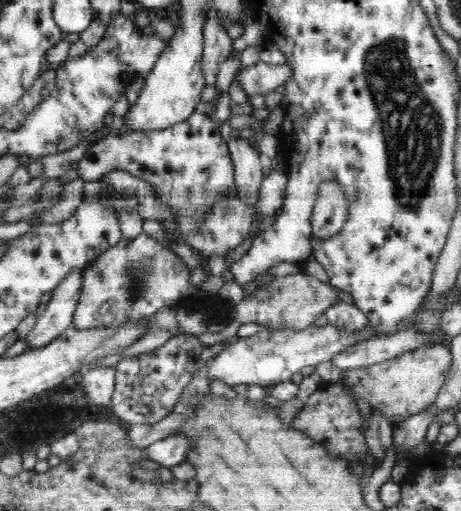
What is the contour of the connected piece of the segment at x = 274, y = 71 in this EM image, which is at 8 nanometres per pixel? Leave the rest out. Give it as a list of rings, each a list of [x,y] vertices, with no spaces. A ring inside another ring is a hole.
[[[263,61],[241,69],[235,76],[234,82],[249,96],[266,95],[279,88],[291,78],[291,67],[285,64],[277,66]]]

